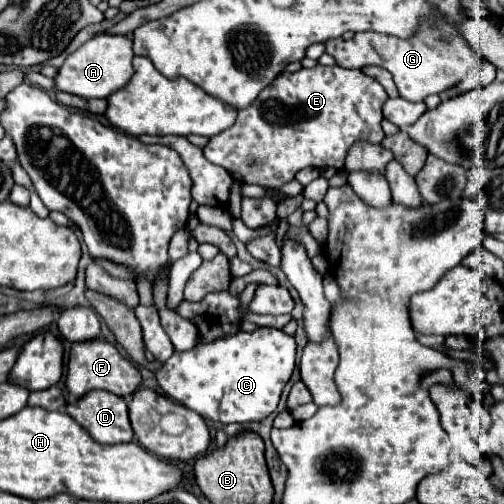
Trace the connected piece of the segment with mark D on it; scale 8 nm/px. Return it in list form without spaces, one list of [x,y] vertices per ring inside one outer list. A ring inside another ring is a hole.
[[[89,391],[67,405],[67,413],[103,445],[133,441],[127,401],[107,391]]]

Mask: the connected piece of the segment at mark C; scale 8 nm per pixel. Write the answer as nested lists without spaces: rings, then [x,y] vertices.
[[[259,327],[251,333],[231,333],[189,351],[173,353],[157,371],[159,387],[177,403],[219,423],[261,421],[275,411],[285,383],[295,369],[295,339],[281,329]]]

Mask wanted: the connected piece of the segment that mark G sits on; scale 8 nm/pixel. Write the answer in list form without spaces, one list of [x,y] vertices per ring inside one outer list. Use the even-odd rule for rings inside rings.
[[[441,23],[441,27],[425,27],[413,39],[397,39],[395,35],[377,35],[375,31],[357,33],[353,39],[327,39],[325,51],[335,57],[337,65],[347,69],[363,69],[367,65],[385,67],[399,89],[399,95],[409,101],[423,101],[427,95],[441,93],[459,83],[467,71],[477,65],[475,51],[457,35],[457,27]]]

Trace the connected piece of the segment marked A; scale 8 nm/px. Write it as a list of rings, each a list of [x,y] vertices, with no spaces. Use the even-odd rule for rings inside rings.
[[[95,35],[83,43],[75,53],[71,53],[55,75],[55,89],[71,95],[81,95],[83,99],[109,97],[117,89],[125,87],[133,75],[133,49],[131,41],[121,35]]]

